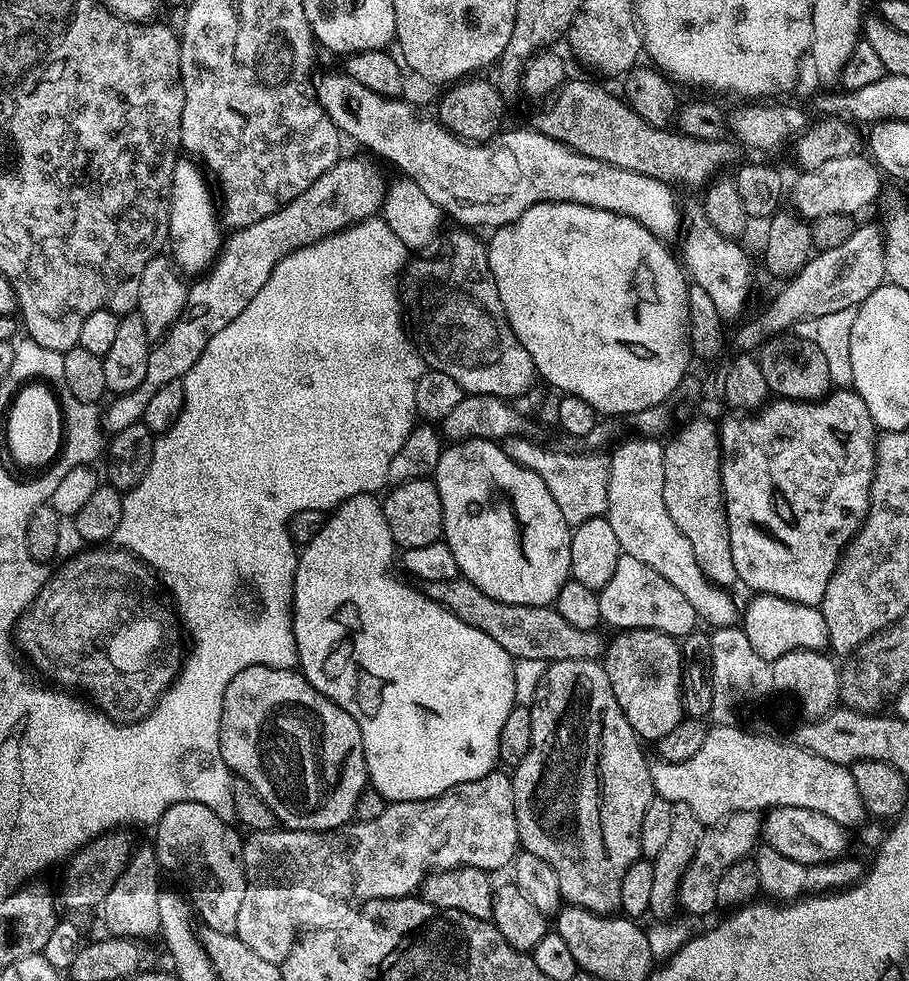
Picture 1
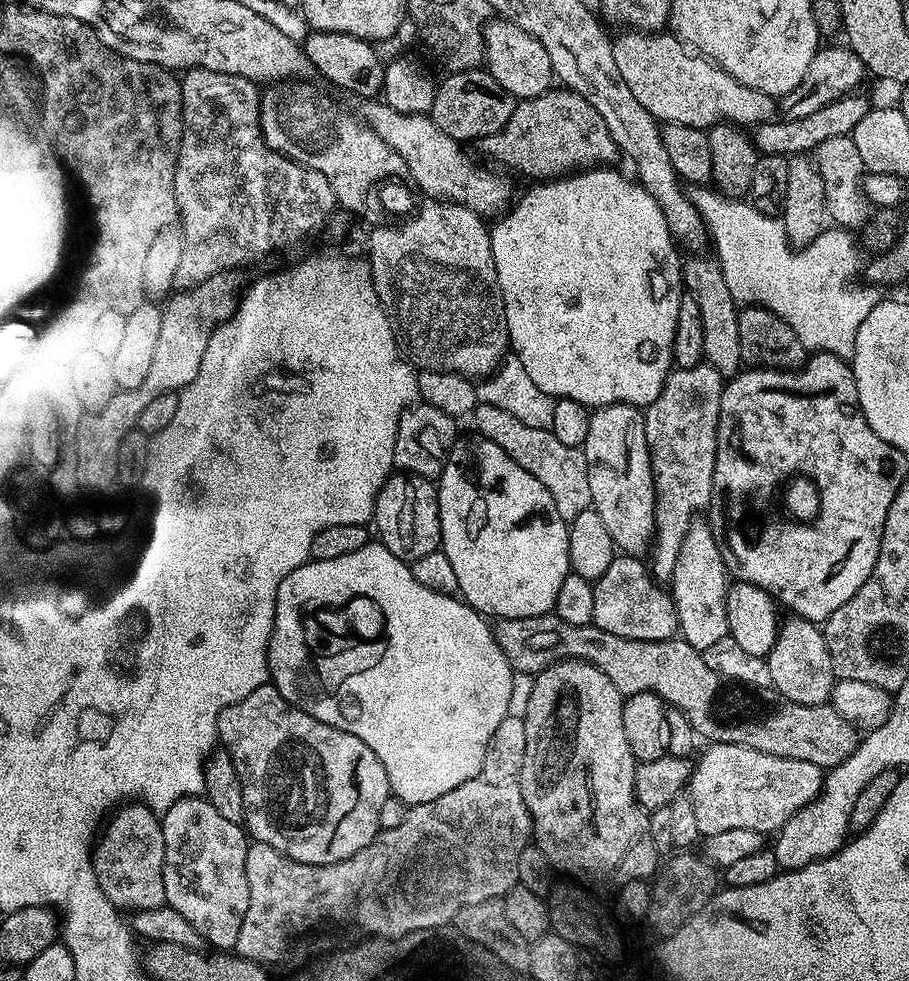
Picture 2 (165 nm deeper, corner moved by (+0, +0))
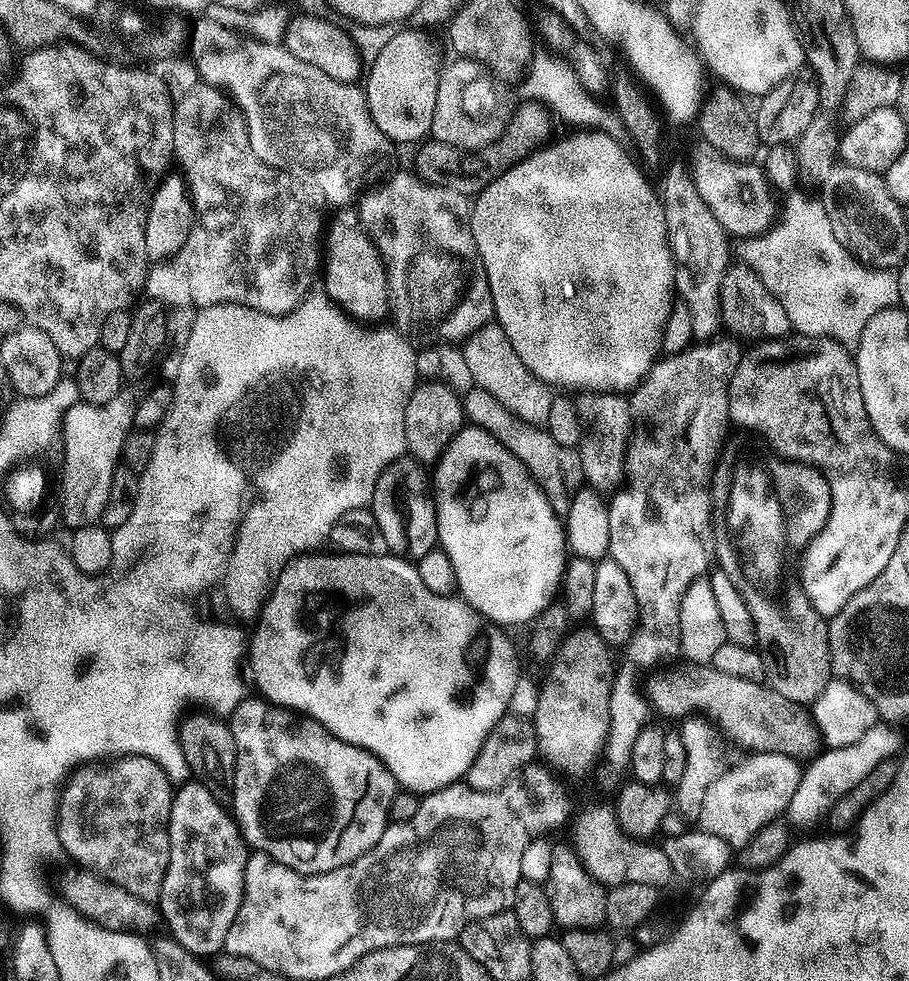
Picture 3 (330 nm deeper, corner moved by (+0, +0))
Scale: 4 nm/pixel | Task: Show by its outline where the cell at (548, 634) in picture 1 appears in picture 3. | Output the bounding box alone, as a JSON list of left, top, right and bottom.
[654,666,821,760]

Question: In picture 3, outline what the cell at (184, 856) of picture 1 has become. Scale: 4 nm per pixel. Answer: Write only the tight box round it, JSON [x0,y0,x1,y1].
[159,782,249,957]

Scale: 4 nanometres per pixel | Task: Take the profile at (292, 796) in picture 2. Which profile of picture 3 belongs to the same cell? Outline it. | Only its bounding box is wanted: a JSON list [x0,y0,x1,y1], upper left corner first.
[230,698,398,876]

